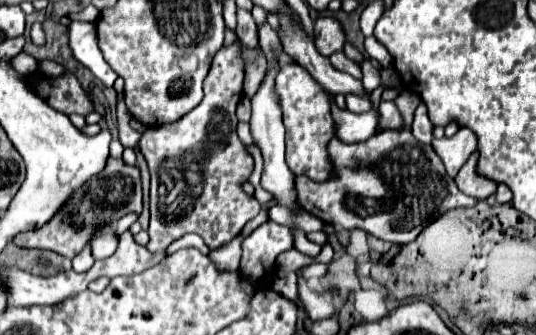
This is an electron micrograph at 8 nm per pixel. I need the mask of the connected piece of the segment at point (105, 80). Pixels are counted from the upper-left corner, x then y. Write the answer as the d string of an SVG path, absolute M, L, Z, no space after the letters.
M72 20L72 32L70 32L70 48L74 52L74 58L82 62L106 88L112 88L114 80L118 78L116 72L106 64L100 48L98 48L98 32L96 32L96 20Z

